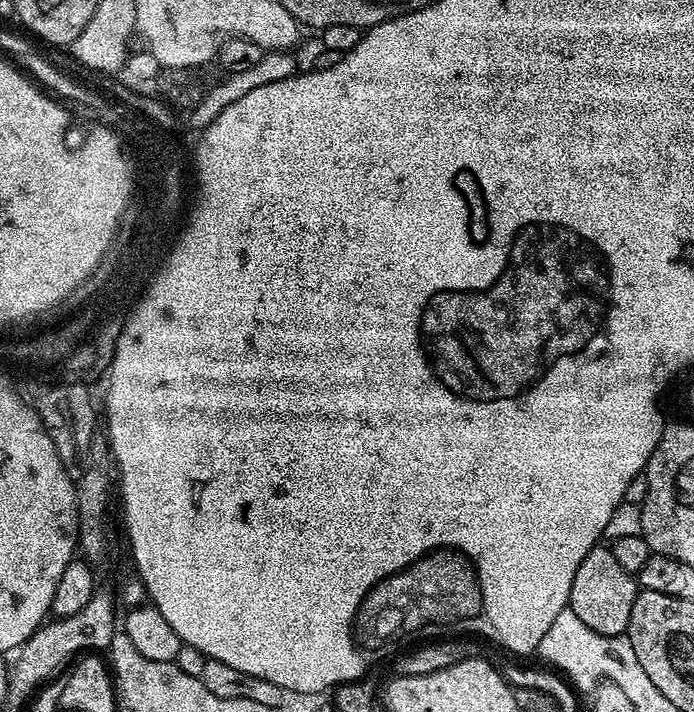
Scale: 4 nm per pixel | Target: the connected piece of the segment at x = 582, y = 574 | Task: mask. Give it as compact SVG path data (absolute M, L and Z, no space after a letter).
M597 546L582 558L574 582L570 586L568 607L590 630L598 630L598 634L622 636L627 633L630 622L630 610L634 610L634 598L638 591L638 580L633 573L622 570L622 565L614 559L611 547Z

